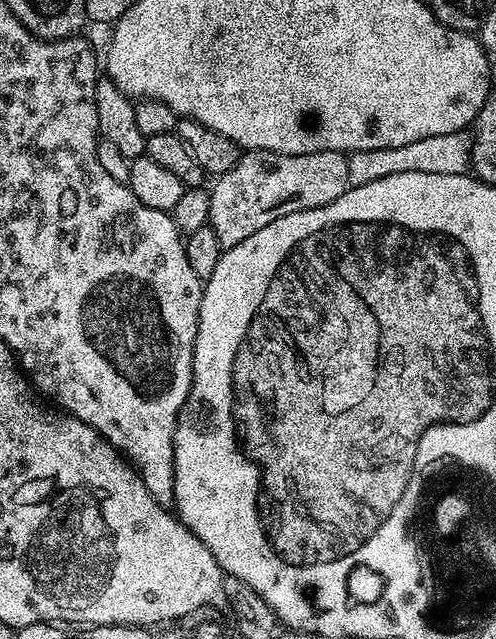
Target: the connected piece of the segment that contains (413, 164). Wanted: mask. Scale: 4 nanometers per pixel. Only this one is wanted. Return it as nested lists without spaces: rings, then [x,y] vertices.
[[[465,130],[454,134],[434,134],[434,138],[418,138],[418,142],[410,142],[410,146],[394,146],[382,150],[358,150],[348,156],[346,166],[348,187],[366,186],[366,182],[374,182],[390,174],[406,174],[407,172],[465,175],[472,167],[473,139],[473,133]]]

